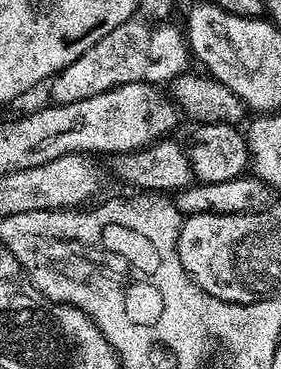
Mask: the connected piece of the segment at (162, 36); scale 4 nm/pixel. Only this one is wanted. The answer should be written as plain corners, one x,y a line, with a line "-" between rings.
133,18
116,26
105,37
101,37
71,65
48,80
49,95
54,104
74,103
98,96
119,84
151,83
162,85
186,74
193,63
192,52
184,32
169,21
149,22

